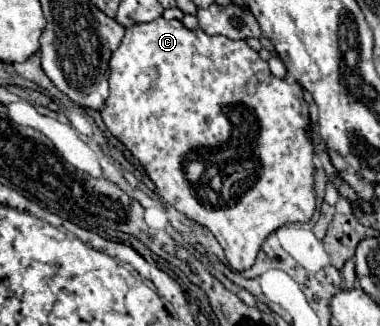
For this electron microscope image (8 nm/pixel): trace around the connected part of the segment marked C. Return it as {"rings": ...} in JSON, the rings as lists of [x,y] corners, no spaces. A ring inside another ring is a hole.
{"rings":[[[156,18],[152,22],[126,28],[126,34],[124,34],[118,50],[114,50],[112,58],[110,58],[110,96],[106,100],[106,108],[102,110],[102,120],[104,120],[106,128],[112,132],[112,136],[118,138],[128,148],[130,156],[140,162],[140,166],[144,168],[148,178],[154,182],[160,198],[164,198],[168,204],[172,204],[178,212],[184,212],[188,218],[206,226],[218,238],[220,246],[224,248],[228,264],[238,272],[248,270],[254,264],[260,246],[276,228],[280,228],[288,222],[308,222],[314,214],[314,164],[312,164],[314,150],[312,150],[310,138],[306,138],[306,132],[304,132],[304,128],[310,122],[310,114],[308,114],[308,104],[302,98],[302,88],[296,82],[278,80],[276,76],[272,76],[268,62],[264,62],[258,56],[258,52],[254,52],[246,44],[246,40],[230,40],[226,36],[208,36],[200,28],[188,30],[180,20],[164,20],[164,18]],[[200,148],[206,150],[208,154],[212,154],[212,162],[220,168],[222,186],[218,192],[212,190],[212,186],[208,182],[206,184],[204,182],[196,182],[196,184],[188,182],[188,176],[186,176],[188,156],[194,152],[200,152]]]}

